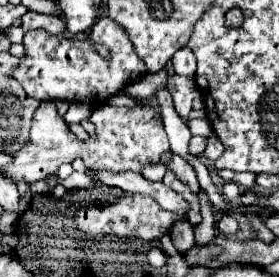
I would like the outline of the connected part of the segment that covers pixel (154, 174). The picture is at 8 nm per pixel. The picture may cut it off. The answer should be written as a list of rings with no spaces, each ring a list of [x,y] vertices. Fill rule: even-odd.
[[[158,163],[158,165],[150,165],[150,167],[146,167],[146,169],[142,171],[142,175],[144,175],[146,179],[150,179],[150,181],[162,181],[164,171],[166,171],[166,167],[164,167],[162,163]]]

